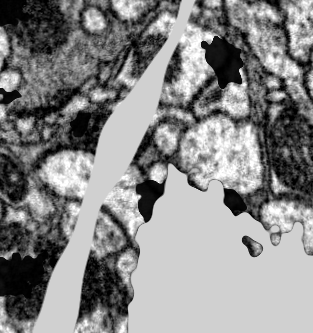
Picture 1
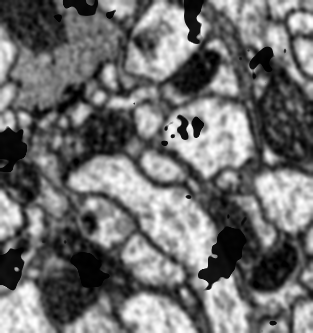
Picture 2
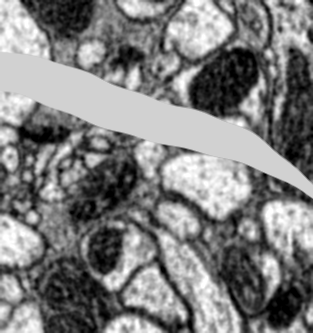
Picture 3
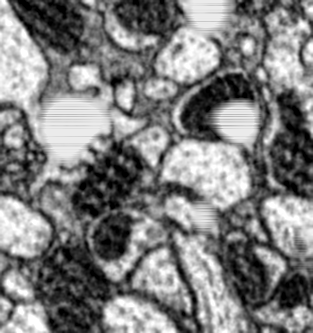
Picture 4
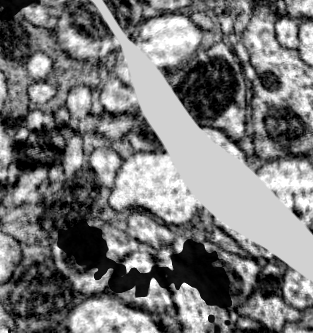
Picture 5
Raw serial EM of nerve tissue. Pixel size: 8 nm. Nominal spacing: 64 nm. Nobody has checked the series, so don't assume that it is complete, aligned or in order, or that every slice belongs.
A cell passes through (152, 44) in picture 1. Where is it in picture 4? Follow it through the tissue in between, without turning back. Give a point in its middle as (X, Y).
(190, 55)

